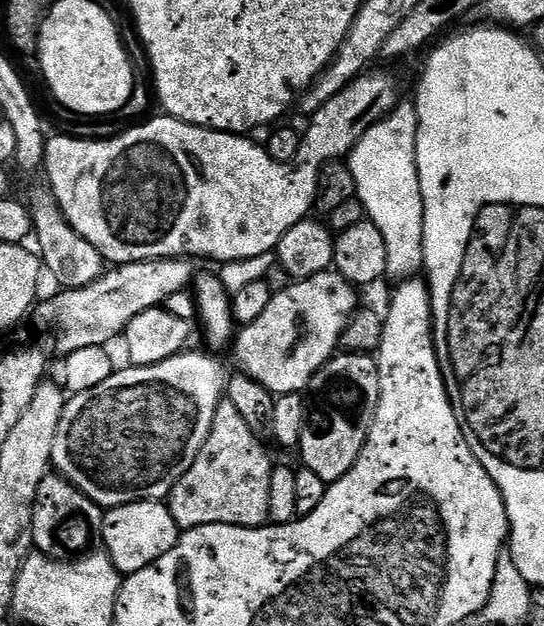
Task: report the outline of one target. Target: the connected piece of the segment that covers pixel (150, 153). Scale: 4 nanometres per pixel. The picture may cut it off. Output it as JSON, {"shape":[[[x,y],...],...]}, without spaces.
{"shape":[[[373,71],[359,75],[314,112],[314,124],[304,131],[300,153],[293,163],[272,161],[265,146],[257,147],[250,140],[253,138],[246,135],[197,127],[158,113],[143,127],[134,127],[111,139],[73,139],[70,135],[51,134],[46,140],[44,179],[72,229],[92,244],[107,264],[189,257],[194,261],[215,259],[216,264],[223,265],[259,257],[273,252],[279,241],[311,214],[323,167],[345,160],[366,130],[398,106],[397,81],[382,71]]]}

